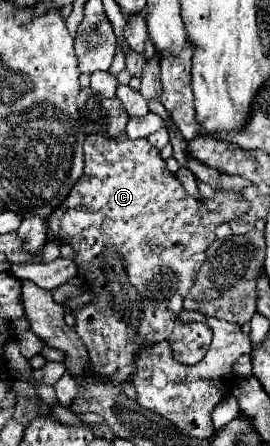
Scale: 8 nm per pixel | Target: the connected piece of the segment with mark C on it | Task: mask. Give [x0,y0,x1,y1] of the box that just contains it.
[49,133,249,387]

